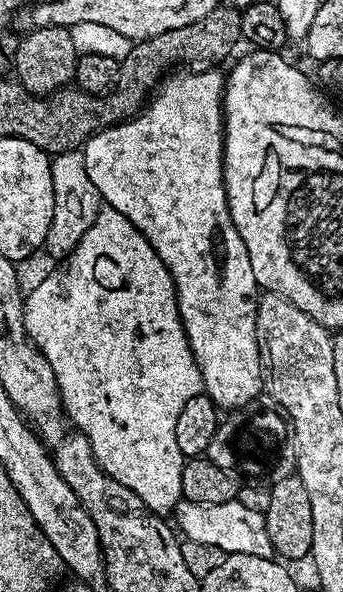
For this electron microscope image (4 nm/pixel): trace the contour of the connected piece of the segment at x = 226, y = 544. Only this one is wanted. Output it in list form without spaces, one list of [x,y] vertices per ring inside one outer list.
[[[239,498],[221,504],[195,504],[181,499],[174,509],[175,516],[175,527],[182,533],[185,541],[220,547],[226,554],[254,554],[258,558],[273,555],[270,534],[266,534],[264,514],[258,510],[250,510],[250,506],[242,506]]]

